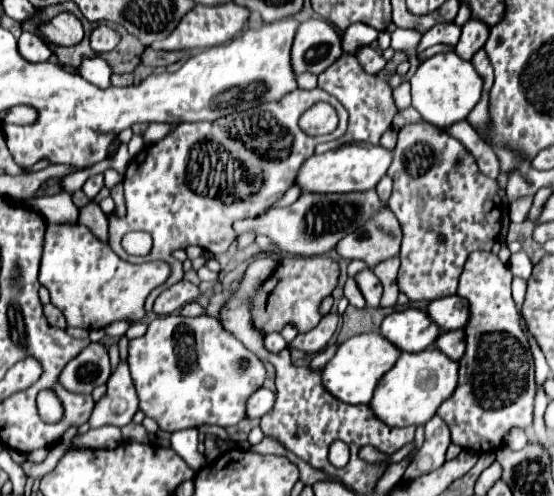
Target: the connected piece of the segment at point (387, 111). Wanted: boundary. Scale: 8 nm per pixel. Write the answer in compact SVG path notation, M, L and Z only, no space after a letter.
M396 52L394 58L386 64L386 68L380 74L372 76L372 74L364 72L364 68L358 64L358 60L354 56L342 54L342 58L338 62L334 62L334 66L330 66L330 70L324 70L318 76L318 86L322 90L326 90L328 94L336 96L342 102L342 106L350 114L350 120L348 120L346 134L342 138L338 138L338 140L332 140L332 142L326 142L326 144L318 144L316 146L316 154L322 154L322 152L328 152L332 148L340 148L340 146L352 144L352 142L380 144L380 136L392 126L392 118L396 114L396 106L394 106L394 100L392 100L392 88L388 84L388 74L394 72L396 66L402 60L408 60L408 58L402 56L402 52Z

